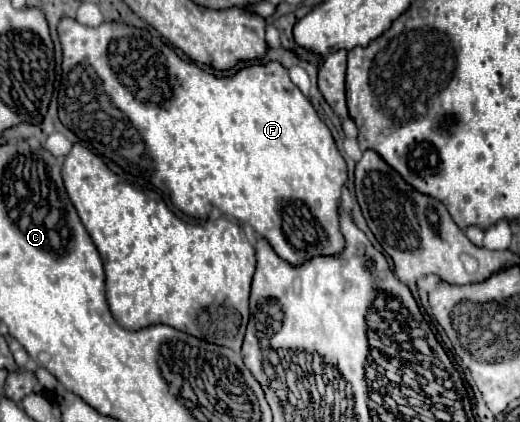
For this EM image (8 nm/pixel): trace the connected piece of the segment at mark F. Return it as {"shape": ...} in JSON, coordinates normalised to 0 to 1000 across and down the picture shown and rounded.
{"shape":[[[117,40],[113,59],[110,59],[110,78],[113,78],[117,111],[121,111],[121,149],[117,149],[121,192],[117,192],[113,230],[110,230],[113,235],[113,282],[163,344],[171,344],[190,367],[221,382],[244,410],[256,410],[260,419],[271,419],[271,424],[279,415],[279,429],[287,429],[294,443],[310,448],[310,438],[313,438],[313,453],[325,462],[333,486],[367,514],[398,519],[406,495],[421,491],[429,509],[452,514],[467,528],[479,528],[498,557],[506,557],[521,576],[521,585],[529,590],[529,600],[537,609],[544,609],[548,618],[556,618],[563,628],[575,628],[587,614],[598,614],[602,604],[613,604],[613,600],[644,604],[660,590],[663,576],[660,576],[660,562],[652,547],[648,491],[652,491],[656,443],[667,429],[667,391],[644,348],[637,310],[613,282],[613,273],[602,258],[602,249],[594,244],[594,235],[575,216],[575,206],[567,197],[560,197],[552,164],[537,145],[517,145],[510,154],[479,154],[471,164],[460,164],[444,182],[413,182],[410,173],[394,173],[379,149],[363,149],[363,145],[348,140],[321,102],[313,102],[310,88],[294,83],[294,73],[287,73],[287,69],[267,69],[267,64],[221,55],[221,50],[198,50],[190,64],[167,64],[167,59],[152,59],[137,40]]]}

